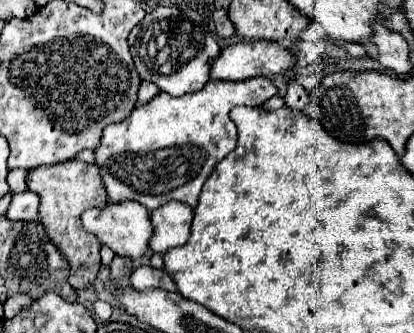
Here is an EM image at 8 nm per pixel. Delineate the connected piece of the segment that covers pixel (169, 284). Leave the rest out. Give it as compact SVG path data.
M142 265L132 271L130 275L132 287L136 291L148 291L148 289L164 289L164 291L176 291L176 283L164 269L154 269L148 265Z

